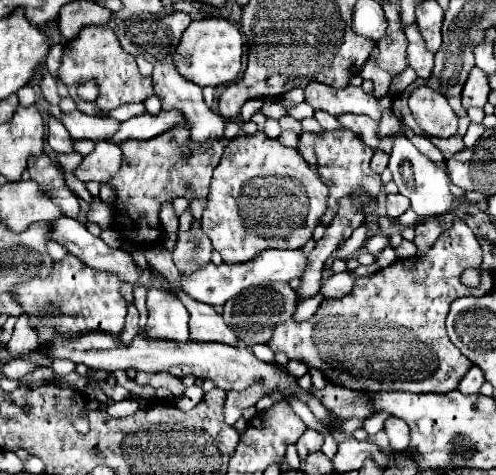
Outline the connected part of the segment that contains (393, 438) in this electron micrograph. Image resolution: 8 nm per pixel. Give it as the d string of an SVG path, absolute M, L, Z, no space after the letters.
M393 416L388 417L386 423L384 423L384 431L388 433L392 449L404 451L408 447L408 443L410 443L410 427L402 419Z

